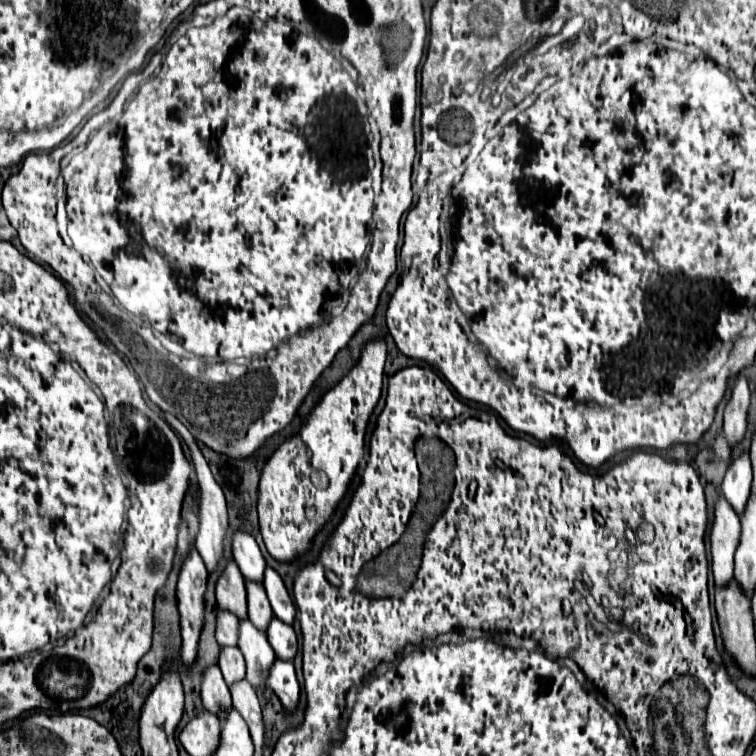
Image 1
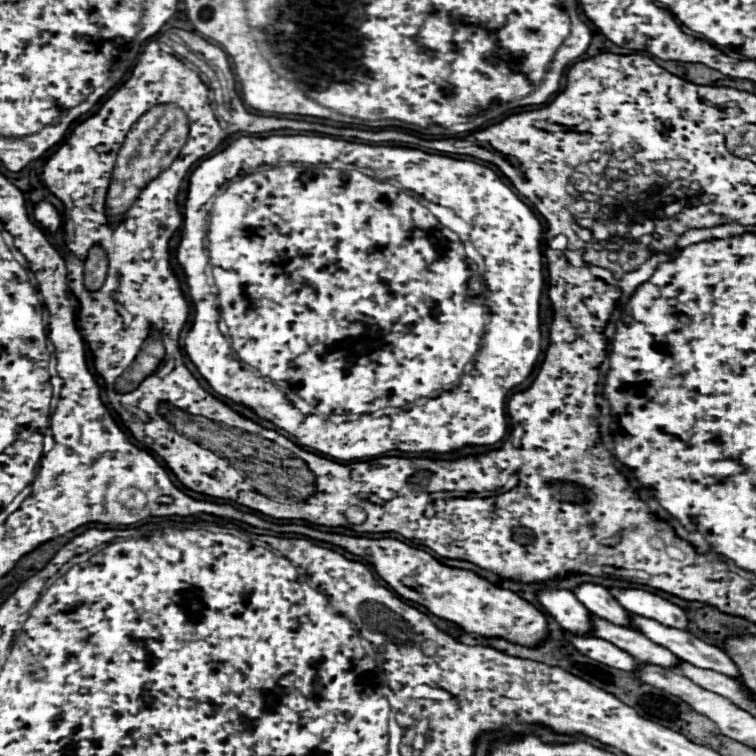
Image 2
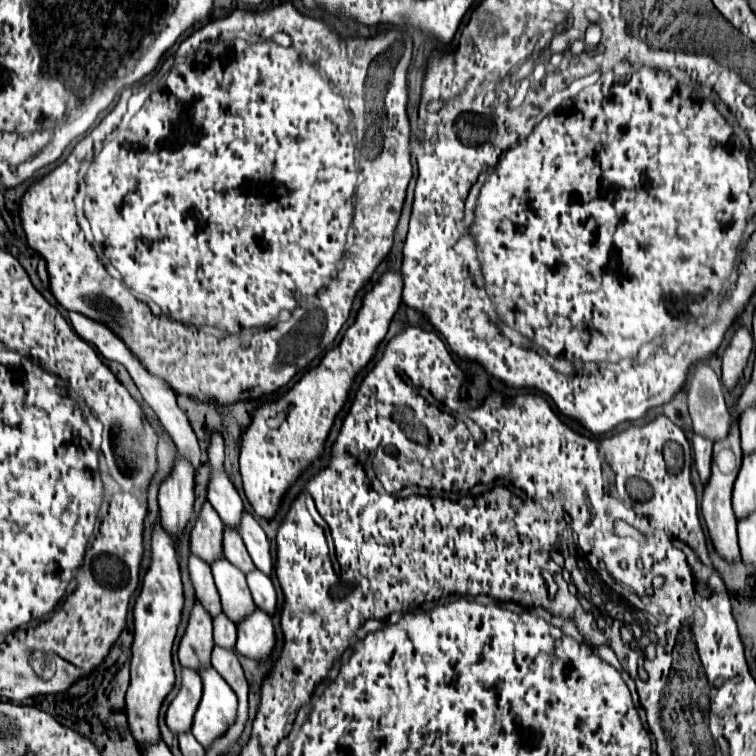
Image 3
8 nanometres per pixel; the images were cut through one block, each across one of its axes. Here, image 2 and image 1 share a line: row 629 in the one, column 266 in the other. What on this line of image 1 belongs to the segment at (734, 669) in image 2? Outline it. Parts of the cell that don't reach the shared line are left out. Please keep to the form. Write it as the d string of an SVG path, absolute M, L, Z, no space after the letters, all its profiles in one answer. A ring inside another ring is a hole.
M250 618L240 620L240 634L238 634L238 648L246 658L246 680L252 686L260 686L266 680L270 666L274 664L274 650L266 640L266 632L258 630Z

